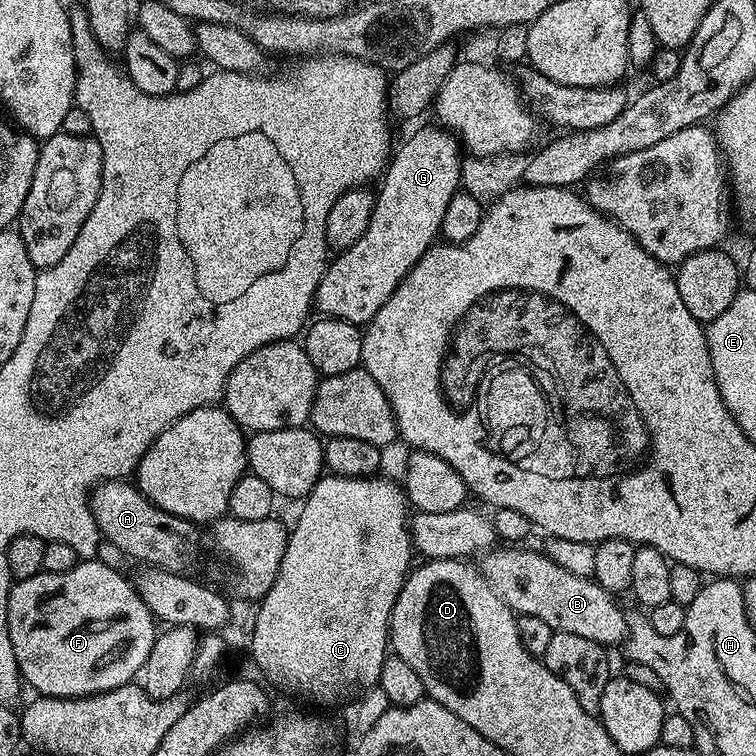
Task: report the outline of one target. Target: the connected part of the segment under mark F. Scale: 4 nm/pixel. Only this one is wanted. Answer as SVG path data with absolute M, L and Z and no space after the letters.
M88 558L74 566L74 570L66 570L66 574L50 574L40 571L34 577L25 580L17 580L8 592L8 629L10 630L10 642L14 646L14 658L20 667L20 675L23 683L33 688L40 696L56 696L58 699L70 699L72 697L98 695L100 692L112 691L116 687L133 683L142 670L146 658L150 658L150 648L154 646L158 635L158 624L152 612L147 608L146 602L136 592L136 585L131 579L123 576L123 571L116 571L110 566L103 565L97 558Z

